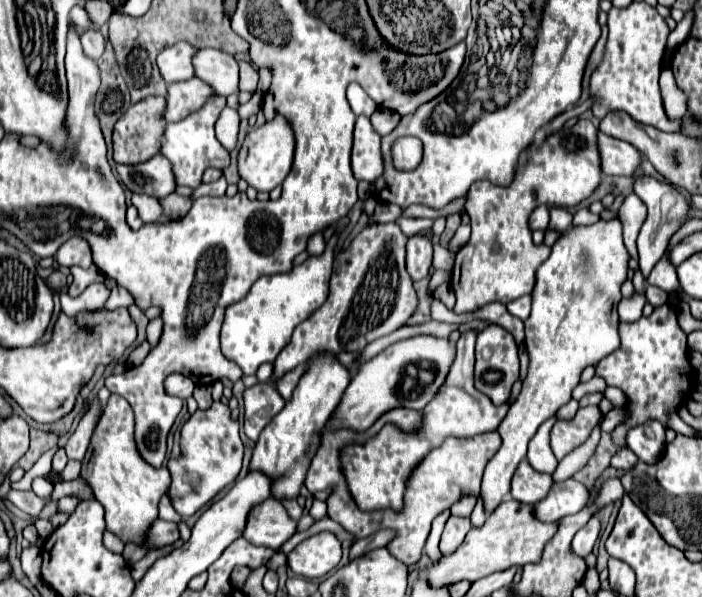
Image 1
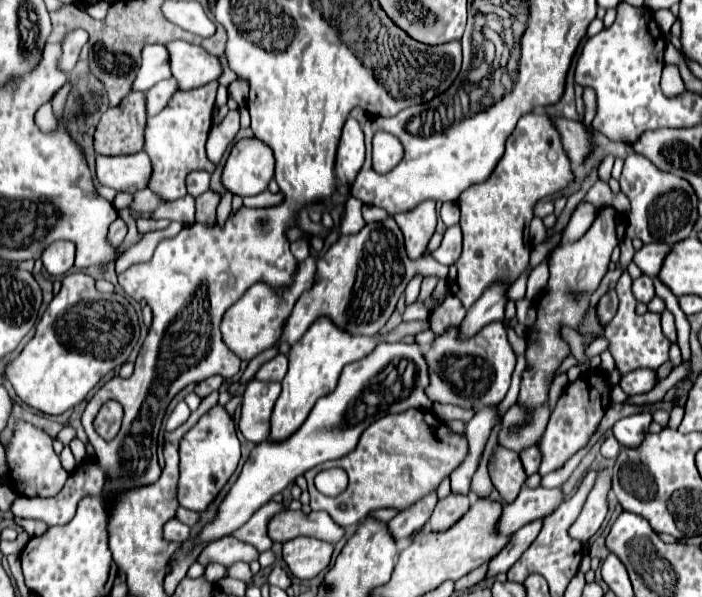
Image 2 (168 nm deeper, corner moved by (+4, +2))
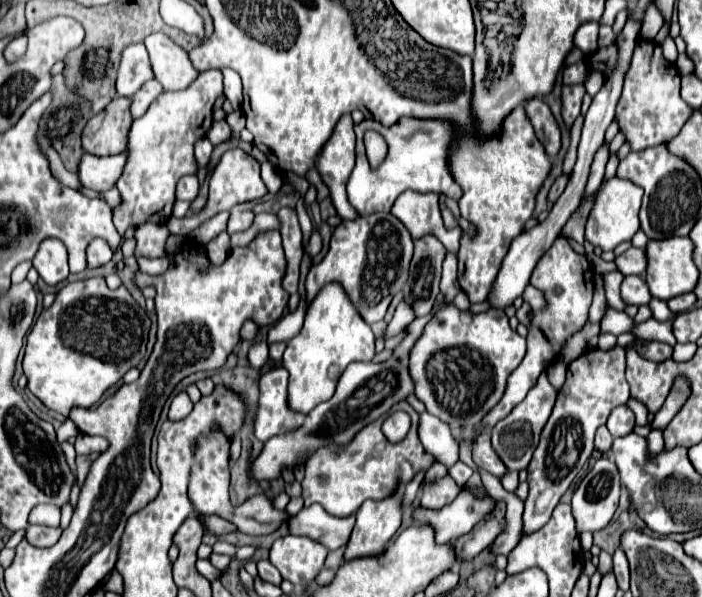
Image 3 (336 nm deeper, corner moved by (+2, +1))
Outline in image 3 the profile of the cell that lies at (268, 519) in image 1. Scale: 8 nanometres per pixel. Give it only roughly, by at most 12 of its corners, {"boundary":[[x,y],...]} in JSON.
{"boundary":[[321,505],[289,517],[289,533],[327,549],[347,545],[355,517],[331,517]]}

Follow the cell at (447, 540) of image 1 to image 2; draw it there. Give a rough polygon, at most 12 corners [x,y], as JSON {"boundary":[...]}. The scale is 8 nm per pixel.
{"boundary":[[449,494],[439,500],[429,526],[451,528],[467,510],[469,498]]}

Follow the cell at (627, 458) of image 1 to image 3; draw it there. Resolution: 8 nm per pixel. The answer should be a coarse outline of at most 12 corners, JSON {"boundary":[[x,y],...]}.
{"boundary":[[597,429],[595,449],[607,453],[613,445],[611,433]]}

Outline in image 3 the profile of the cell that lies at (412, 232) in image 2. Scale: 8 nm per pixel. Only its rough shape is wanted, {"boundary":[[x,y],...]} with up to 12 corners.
{"boundary":[[405,191],[391,213],[413,239],[435,235],[458,255],[462,229],[443,227],[439,195]]}

